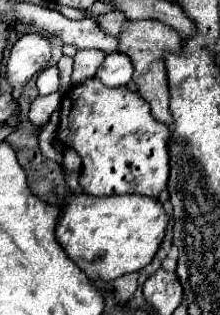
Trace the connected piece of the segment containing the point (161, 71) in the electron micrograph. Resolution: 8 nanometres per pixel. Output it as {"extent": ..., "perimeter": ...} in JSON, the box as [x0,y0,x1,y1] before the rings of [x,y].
{"extent":[119,19,181,125],"perimeter":[[[143,19],[143,21],[127,21],[123,25],[123,31],[119,33],[119,53],[125,53],[133,67],[133,83],[137,85],[137,93],[149,103],[151,115],[171,125],[171,113],[169,113],[169,87],[167,87],[167,69],[165,69],[165,55],[169,51],[179,53],[181,49],[181,37],[173,27],[165,27],[163,23],[155,19]]]}

